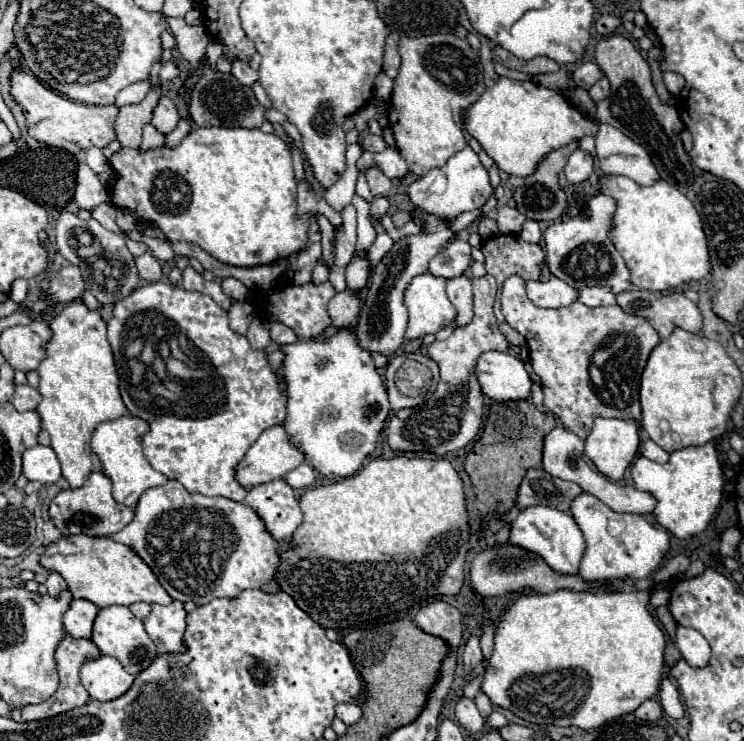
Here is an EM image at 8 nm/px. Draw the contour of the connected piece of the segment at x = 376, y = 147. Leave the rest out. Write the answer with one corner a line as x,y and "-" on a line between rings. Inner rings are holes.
365,134
365,136
359,140
359,144
361,144
361,148
371,150
371,152
381,152
381,150
385,150
385,146
387,146
383,138
373,136
373,134

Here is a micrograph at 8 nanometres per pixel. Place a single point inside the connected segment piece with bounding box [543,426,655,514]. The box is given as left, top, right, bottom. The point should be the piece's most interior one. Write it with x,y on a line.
562,450

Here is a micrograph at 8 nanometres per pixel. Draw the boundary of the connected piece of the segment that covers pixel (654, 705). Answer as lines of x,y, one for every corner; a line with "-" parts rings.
645,700
637,710
635,716
645,722
655,722
661,718
661,704
657,700

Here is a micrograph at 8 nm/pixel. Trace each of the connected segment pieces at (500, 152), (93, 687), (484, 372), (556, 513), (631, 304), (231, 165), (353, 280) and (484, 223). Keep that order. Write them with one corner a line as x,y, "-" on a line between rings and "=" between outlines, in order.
499,78
491,88
485,88
477,102
461,112
461,118
467,132
481,144
487,156
493,158
499,170
521,178
533,174
537,164
551,150
583,136
595,136
597,132
597,124
589,122
589,118
581,116
569,102
565,102
563,94
529,80
521,82
511,78
=
99,656
95,660
85,662
81,666
79,678
89,696
101,702
125,694
133,684
133,676
125,672
121,662
113,656
=
485,352
475,366
481,392
491,400
521,400
529,398
531,378
523,362
507,352
=
529,506
521,510
519,516
509,524
507,542
541,556
543,562
559,574
577,574
579,562
585,552
585,540
573,516
549,506
=
627,290
617,294
617,306
633,316
645,318
661,338
667,338
675,326
697,334
701,330
701,312
697,306
685,298
681,292
671,292
671,294
661,294
661,292
651,292
651,290
=
211,126
211,128
193,128
179,146
175,148
153,148
153,150
141,150
141,148
121,148
119,152
113,152
109,160
115,180
109,184
109,198
113,206
119,210
129,212
137,222
149,222
155,224
169,242
191,242
203,248
207,254
217,258
219,262
233,264
233,266
257,266
261,262
273,262
273,258
281,258
281,254
295,254
305,246
307,238
307,220
311,214
295,218
295,196
297,196
297,180
293,176
293,162
291,162
291,152
287,144
277,138
275,134
265,134
261,130
247,130
247,128
223,128
223,126
=
367,250
353,254
345,276
347,276
349,290
363,290
367,286
367,280
369,280
369,252
=
483,216
483,218
481,218
481,222
479,222
479,230
477,230
477,232
481,234
481,238
483,238
483,240
493,238
493,236
497,236
497,234
499,234
495,220
491,220
489,216

